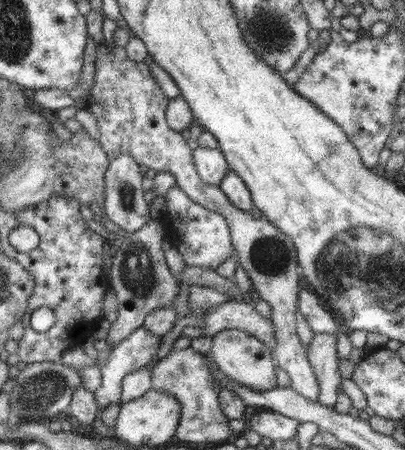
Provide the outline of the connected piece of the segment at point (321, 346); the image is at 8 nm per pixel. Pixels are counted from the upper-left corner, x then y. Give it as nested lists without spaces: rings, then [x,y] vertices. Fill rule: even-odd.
[[[314,334],[306,348],[306,357],[313,367],[319,385],[316,401],[326,407],[334,405],[337,400],[336,388],[342,379],[338,373],[336,335]]]

